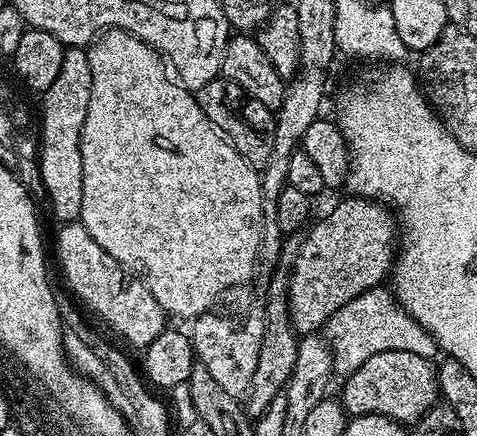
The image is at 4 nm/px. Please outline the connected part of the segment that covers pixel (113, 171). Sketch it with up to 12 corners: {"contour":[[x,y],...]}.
{"contour":[[122,28],[79,220],[168,317],[249,283],[263,181]]}

